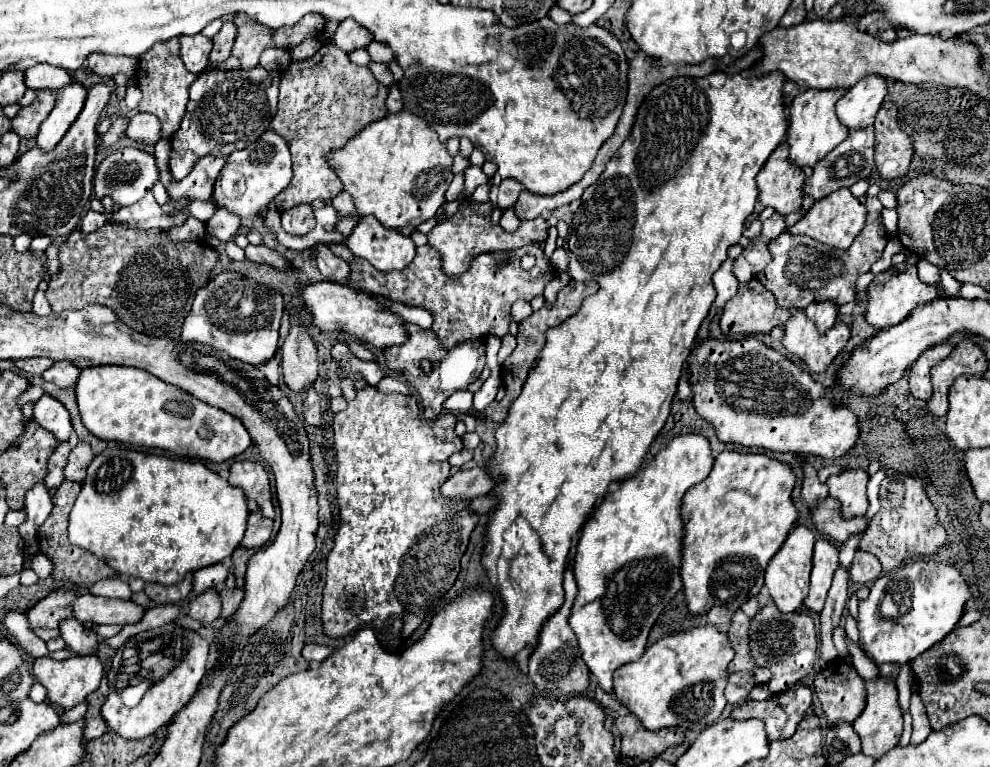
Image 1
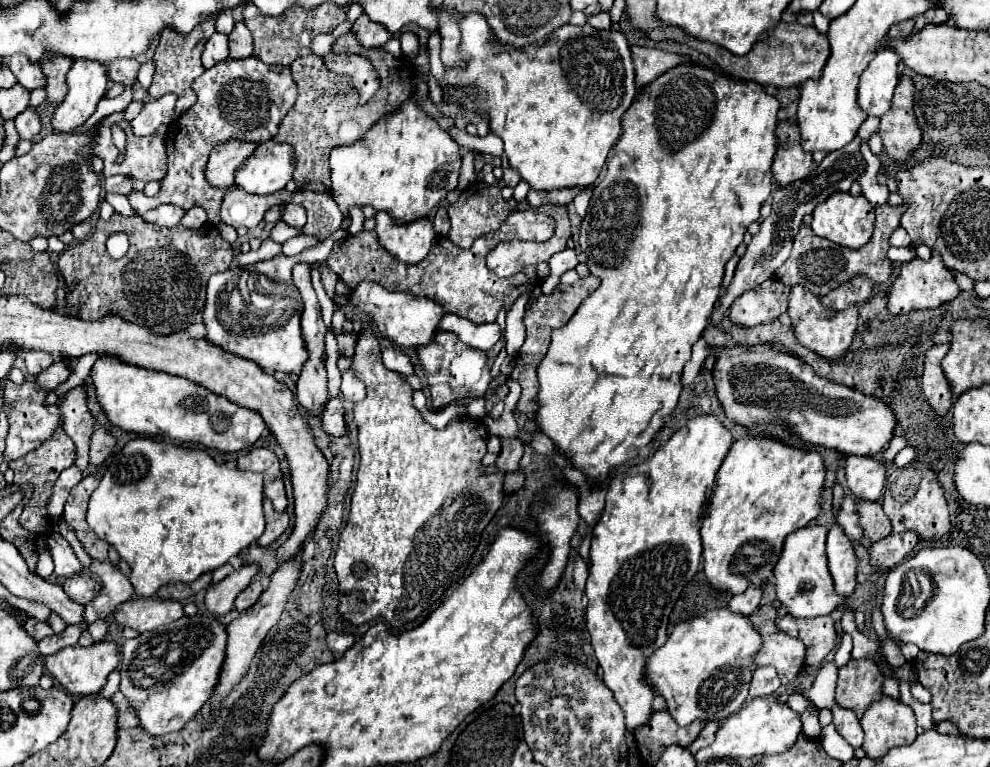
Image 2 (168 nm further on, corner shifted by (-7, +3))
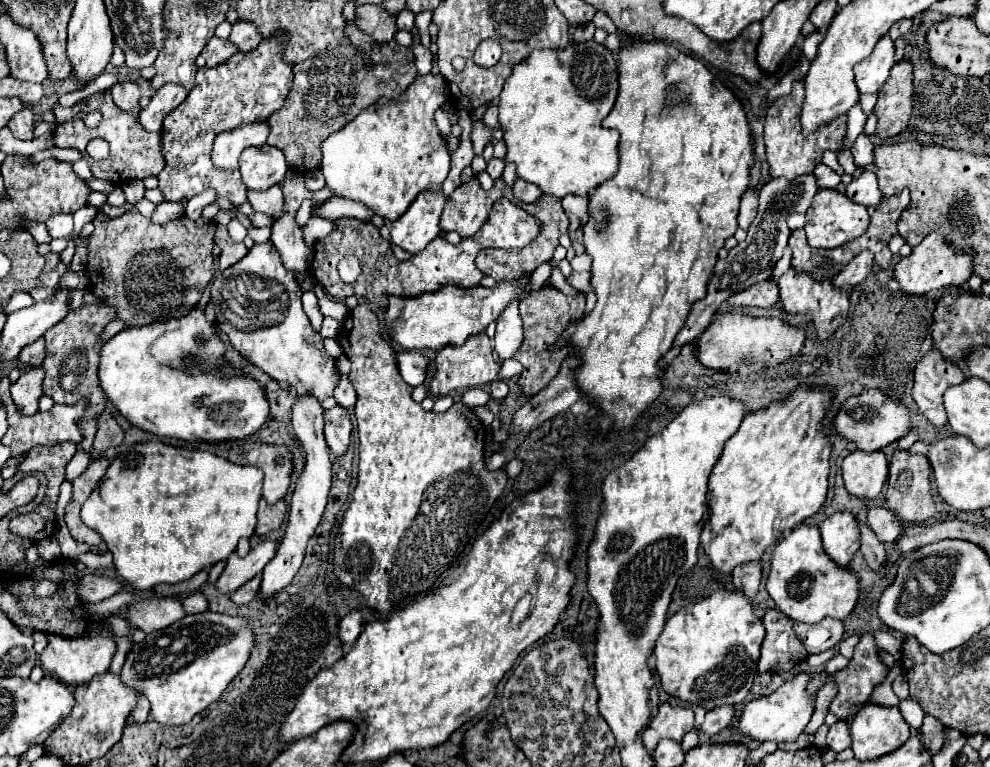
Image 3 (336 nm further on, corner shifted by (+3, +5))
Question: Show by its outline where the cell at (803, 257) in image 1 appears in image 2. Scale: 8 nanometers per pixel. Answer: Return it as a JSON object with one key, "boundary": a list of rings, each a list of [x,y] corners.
{"boundary":[[[883,204],[875,210],[877,214],[877,220],[875,220],[875,230],[873,230],[873,236],[871,240],[857,248],[857,250],[851,250],[851,248],[843,248],[839,244],[833,244],[825,238],[819,238],[813,234],[811,226],[807,224],[801,224],[795,240],[793,240],[793,250],[791,250],[791,256],[787,258],[787,262],[777,268],[775,272],[775,278],[779,282],[783,282],[785,286],[795,286],[795,284],[801,284],[805,286],[809,292],[813,292],[815,296],[825,296],[829,294],[831,290],[835,290],[835,286],[841,286],[843,282],[849,282],[853,280],[855,276],[863,276],[867,280],[871,280],[873,284],[883,284],[889,280],[891,276],[891,262],[887,258],[887,250],[889,250],[889,236],[895,228],[899,228],[899,218],[903,214],[905,206],[889,206],[889,204]]]}

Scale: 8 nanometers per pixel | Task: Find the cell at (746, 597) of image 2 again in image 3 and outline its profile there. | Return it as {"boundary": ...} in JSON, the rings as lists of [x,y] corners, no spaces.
{"boundary":[[[761,560],[739,564],[733,570],[733,584],[735,584],[737,590],[745,592],[745,596],[749,596],[753,600],[757,590],[759,590],[761,576],[763,576],[763,564],[761,564]]]}

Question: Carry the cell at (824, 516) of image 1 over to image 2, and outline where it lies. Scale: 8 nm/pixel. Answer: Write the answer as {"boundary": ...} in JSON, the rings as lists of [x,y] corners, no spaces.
{"boundary":[[[859,500],[857,502],[857,516],[859,516],[859,522],[861,522],[863,536],[869,542],[877,542],[879,538],[889,536],[891,522],[885,518],[885,512],[883,512],[881,504]]]}

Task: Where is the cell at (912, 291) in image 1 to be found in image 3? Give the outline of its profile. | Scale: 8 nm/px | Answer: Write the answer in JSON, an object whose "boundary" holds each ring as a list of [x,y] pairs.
{"boundary":[[[939,232],[929,234],[919,246],[913,248],[911,256],[901,258],[901,262],[895,268],[895,278],[899,280],[901,290],[907,294],[917,294],[917,296],[923,296],[931,290],[941,290],[949,284],[963,286],[971,274],[973,274],[973,252],[951,248],[949,242]]]}

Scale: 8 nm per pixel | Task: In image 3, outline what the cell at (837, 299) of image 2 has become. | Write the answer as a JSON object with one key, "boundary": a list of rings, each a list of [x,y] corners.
{"boundary":[[[865,250],[861,254],[857,254],[837,276],[833,276],[833,284],[849,290],[849,288],[861,284],[867,278],[867,274],[871,272],[871,268],[873,268],[873,254]]]}

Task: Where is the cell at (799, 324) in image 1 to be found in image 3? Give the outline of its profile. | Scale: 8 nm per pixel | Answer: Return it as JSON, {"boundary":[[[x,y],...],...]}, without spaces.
{"boundary":[[[791,268],[779,278],[777,284],[779,284],[779,292],[781,292],[783,310],[787,314],[811,314],[819,340],[829,338],[845,322],[847,310],[849,310],[849,292],[833,286],[831,280],[817,282],[817,280],[813,280],[813,276],[809,272],[795,272]]]}

